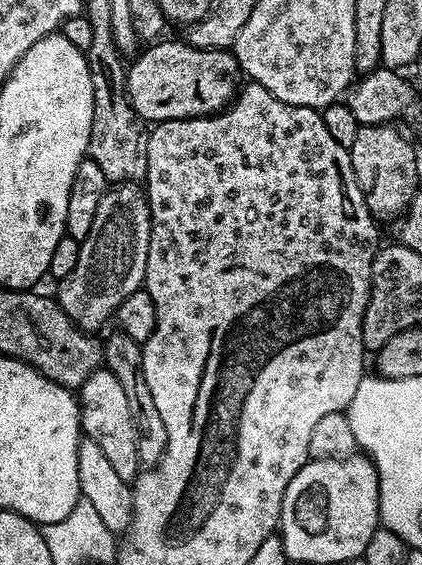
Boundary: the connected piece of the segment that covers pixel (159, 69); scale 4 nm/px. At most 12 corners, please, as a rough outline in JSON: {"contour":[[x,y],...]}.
{"contour":[[153,41],[124,86],[145,123],[219,114],[241,89],[231,49]]}

